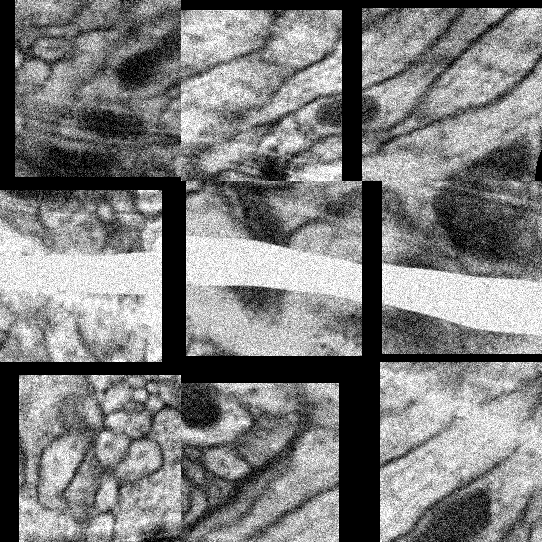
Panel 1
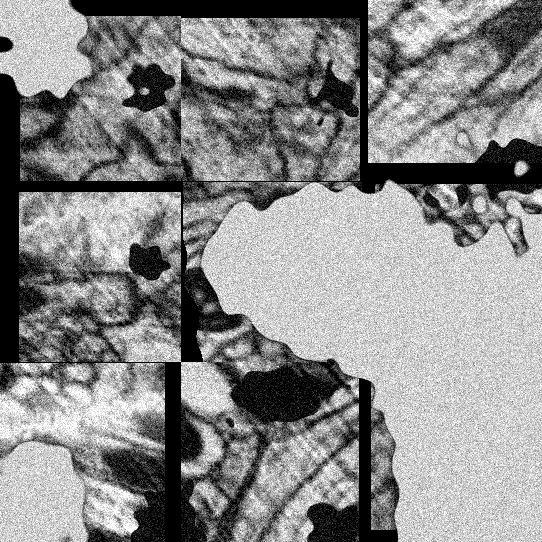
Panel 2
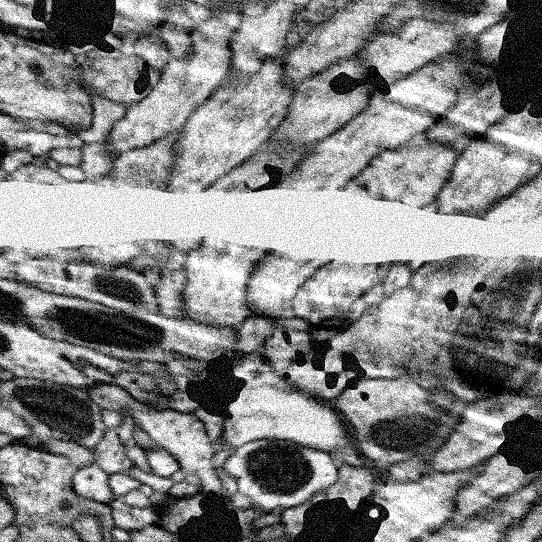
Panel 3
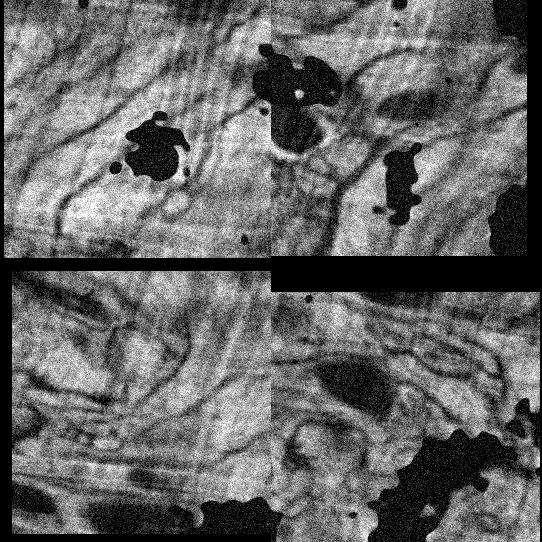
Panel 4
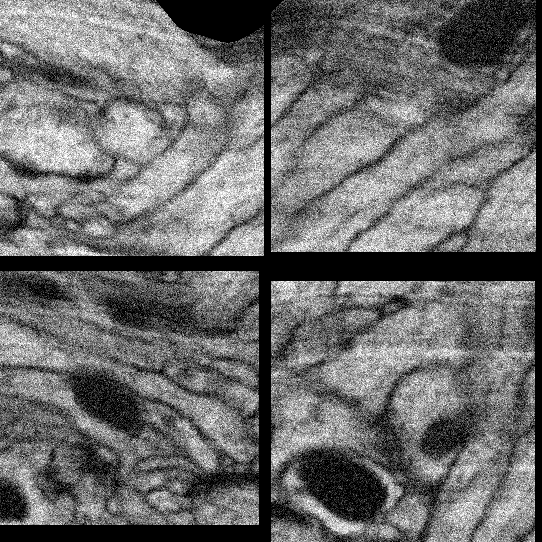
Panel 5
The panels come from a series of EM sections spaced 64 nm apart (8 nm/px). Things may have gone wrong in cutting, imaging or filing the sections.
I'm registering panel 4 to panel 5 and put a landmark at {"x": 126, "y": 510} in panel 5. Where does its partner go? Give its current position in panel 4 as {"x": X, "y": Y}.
{"x": 366, "y": 488}

